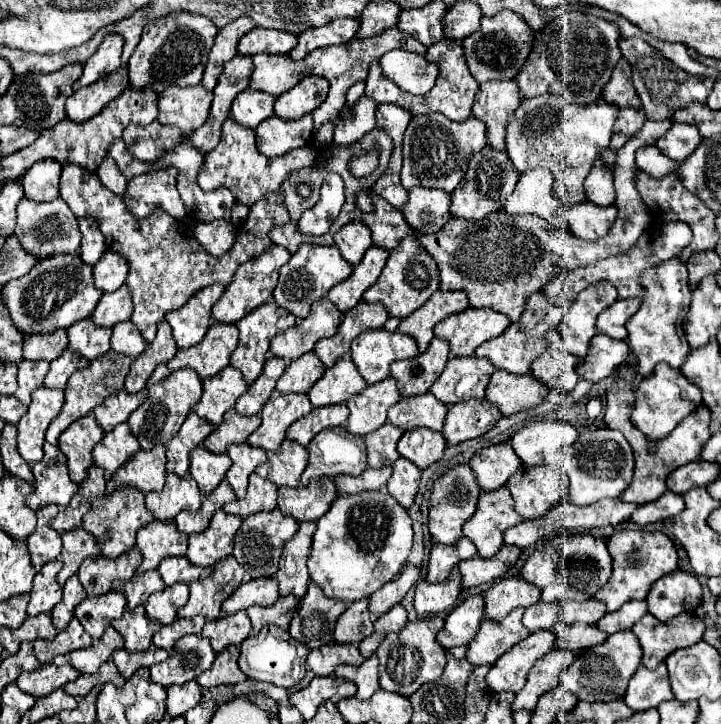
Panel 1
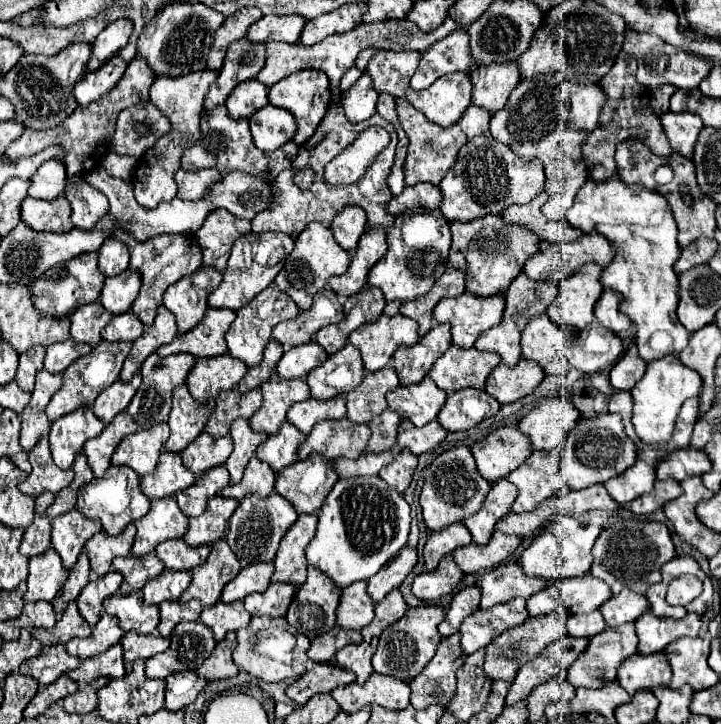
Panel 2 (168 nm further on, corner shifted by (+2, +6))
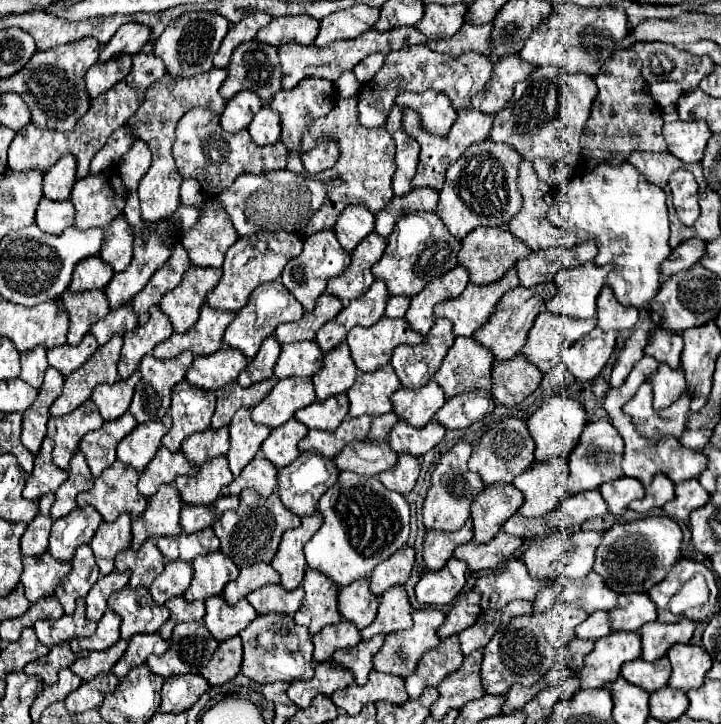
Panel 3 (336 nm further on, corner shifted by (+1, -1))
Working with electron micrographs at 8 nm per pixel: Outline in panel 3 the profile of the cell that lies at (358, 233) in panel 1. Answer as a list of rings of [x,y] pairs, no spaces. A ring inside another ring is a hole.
[[[347,206],[337,224],[335,224],[335,234],[339,244],[347,250],[353,252],[355,246],[369,234],[373,232],[373,224],[375,224],[375,216],[363,208],[363,206]]]

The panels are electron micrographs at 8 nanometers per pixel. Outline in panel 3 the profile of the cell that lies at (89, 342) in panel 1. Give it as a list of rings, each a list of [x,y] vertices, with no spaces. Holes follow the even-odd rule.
[[[103,290],[81,294],[63,292],[61,300],[71,320],[71,330],[67,336],[69,344],[79,344],[81,338],[91,330],[91,326],[109,314],[109,300]]]

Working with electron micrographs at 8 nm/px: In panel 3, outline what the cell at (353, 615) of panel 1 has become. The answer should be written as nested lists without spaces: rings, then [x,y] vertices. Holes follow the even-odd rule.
[[[355,580],[355,584],[349,584],[341,588],[339,592],[339,612],[345,620],[353,622],[359,630],[369,626],[371,620],[377,616],[377,604],[379,600],[371,594],[367,580]]]

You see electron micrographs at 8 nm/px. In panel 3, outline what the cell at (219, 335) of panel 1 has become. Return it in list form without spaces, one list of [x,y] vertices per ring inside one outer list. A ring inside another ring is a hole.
[[[207,304],[201,308],[199,322],[193,330],[185,334],[173,334],[167,342],[161,342],[151,352],[157,360],[167,360],[179,356],[183,350],[191,350],[195,356],[209,356],[221,348],[221,338],[235,314],[219,312],[209,308]]]

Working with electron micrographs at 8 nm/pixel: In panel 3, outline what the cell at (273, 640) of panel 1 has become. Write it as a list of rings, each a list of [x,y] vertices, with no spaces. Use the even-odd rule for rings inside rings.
[[[265,614],[265,616],[257,616],[245,630],[239,632],[241,640],[243,640],[243,664],[241,664],[241,672],[251,678],[253,682],[261,682],[261,684],[271,684],[271,682],[297,682],[303,680],[305,676],[311,676],[311,660],[313,660],[313,644],[311,640],[307,640],[301,630],[305,628],[297,628],[297,624],[293,622],[291,616],[283,616],[283,614]]]

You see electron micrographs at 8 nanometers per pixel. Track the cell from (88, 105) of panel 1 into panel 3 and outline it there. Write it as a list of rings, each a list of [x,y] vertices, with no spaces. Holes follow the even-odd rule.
[[[123,54],[119,58],[111,58],[105,64],[95,64],[85,74],[87,94],[89,98],[97,98],[103,92],[107,92],[111,86],[115,86],[119,80],[123,80],[131,70],[131,56]]]

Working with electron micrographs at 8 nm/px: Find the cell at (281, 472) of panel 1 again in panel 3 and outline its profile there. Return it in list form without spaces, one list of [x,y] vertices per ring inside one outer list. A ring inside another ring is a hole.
[[[291,418],[289,422],[285,422],[279,428],[273,428],[269,438],[261,444],[261,452],[263,456],[273,462],[277,468],[285,468],[289,464],[295,462],[295,458],[299,456],[297,450],[297,442],[307,434],[307,426],[297,422],[295,418]]]

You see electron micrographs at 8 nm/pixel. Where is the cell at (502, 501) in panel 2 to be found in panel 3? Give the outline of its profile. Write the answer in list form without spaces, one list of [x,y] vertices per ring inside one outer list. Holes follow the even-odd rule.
[[[493,484],[481,492],[471,504],[473,540],[487,544],[501,530],[503,522],[509,520],[523,504],[523,494],[513,484]]]

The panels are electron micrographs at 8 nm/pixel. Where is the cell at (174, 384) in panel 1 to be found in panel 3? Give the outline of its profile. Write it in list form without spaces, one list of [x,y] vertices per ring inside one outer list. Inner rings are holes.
[[[181,352],[179,356],[175,358],[169,358],[169,360],[155,360],[151,354],[147,354],[139,366],[143,378],[141,382],[137,384],[135,388],[135,396],[133,396],[133,402],[131,402],[131,408],[129,412],[133,414],[133,418],[139,422],[139,424],[147,424],[147,422],[155,422],[155,420],[161,420],[169,406],[171,406],[171,390],[177,382],[181,382],[185,378],[185,372],[187,368],[193,364],[193,352]]]

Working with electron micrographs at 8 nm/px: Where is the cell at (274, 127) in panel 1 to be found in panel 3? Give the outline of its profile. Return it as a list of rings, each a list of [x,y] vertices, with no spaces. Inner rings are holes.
[[[261,108],[255,116],[253,122],[247,126],[251,138],[255,144],[259,146],[269,146],[279,142],[281,138],[281,124],[279,124],[279,116],[275,112],[271,112],[271,108]]]

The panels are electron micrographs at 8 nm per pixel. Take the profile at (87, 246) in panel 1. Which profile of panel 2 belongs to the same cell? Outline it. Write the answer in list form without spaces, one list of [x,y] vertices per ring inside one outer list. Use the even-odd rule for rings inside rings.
[[[82,177],[78,185],[70,185],[66,199],[72,205],[72,223],[76,229],[92,229],[108,211],[108,197],[88,185]]]

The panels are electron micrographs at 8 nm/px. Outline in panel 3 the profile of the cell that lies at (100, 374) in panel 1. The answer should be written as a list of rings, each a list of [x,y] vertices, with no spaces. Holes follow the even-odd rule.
[[[113,336],[105,346],[99,346],[97,352],[75,372],[65,376],[65,386],[61,396],[51,406],[51,416],[65,416],[87,402],[99,384],[115,384],[117,362],[121,356],[123,338]]]

